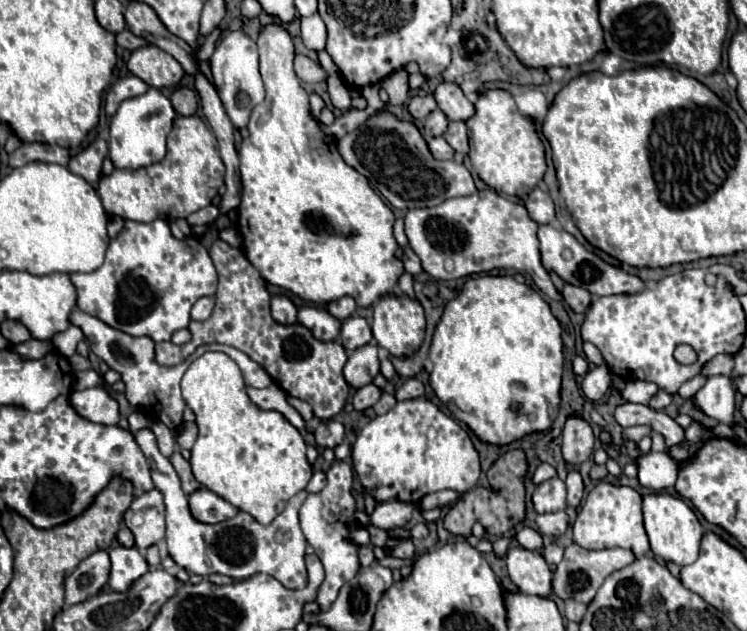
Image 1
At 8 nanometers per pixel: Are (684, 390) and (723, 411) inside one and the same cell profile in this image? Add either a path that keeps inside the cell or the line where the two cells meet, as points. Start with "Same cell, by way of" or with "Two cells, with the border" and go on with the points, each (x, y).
Two cells, with the border (692, 399), (695, 396), (695, 393), (697, 393), (697, 391), (705, 384), (706, 378)

